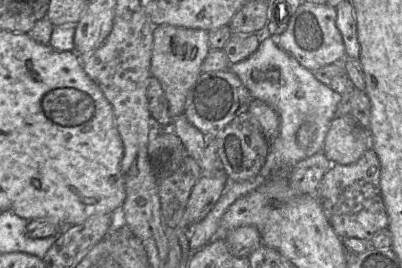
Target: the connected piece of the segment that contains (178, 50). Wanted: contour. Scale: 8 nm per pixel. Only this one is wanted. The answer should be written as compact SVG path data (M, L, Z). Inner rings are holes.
M168 24L154 28L150 74L162 85L168 101L168 112L172 119L184 112L188 93L201 74L201 65L209 50L206 30Z

